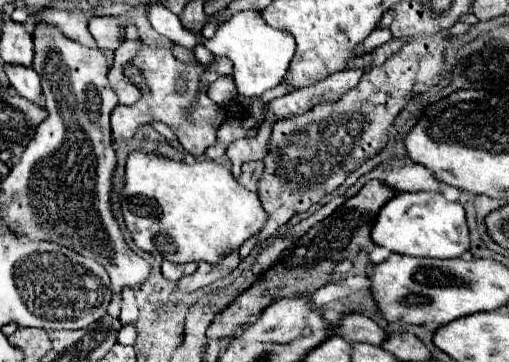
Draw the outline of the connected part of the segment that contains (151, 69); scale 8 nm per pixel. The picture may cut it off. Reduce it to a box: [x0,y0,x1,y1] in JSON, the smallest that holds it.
[111,40,245,156]

